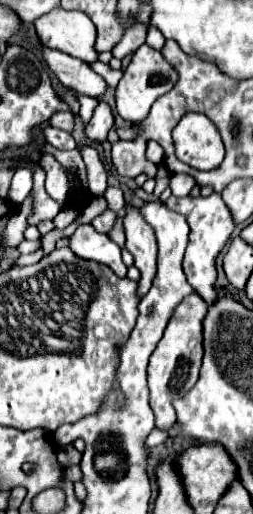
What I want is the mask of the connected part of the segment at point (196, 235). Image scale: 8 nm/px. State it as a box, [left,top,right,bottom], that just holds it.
[166,195,234,305]

